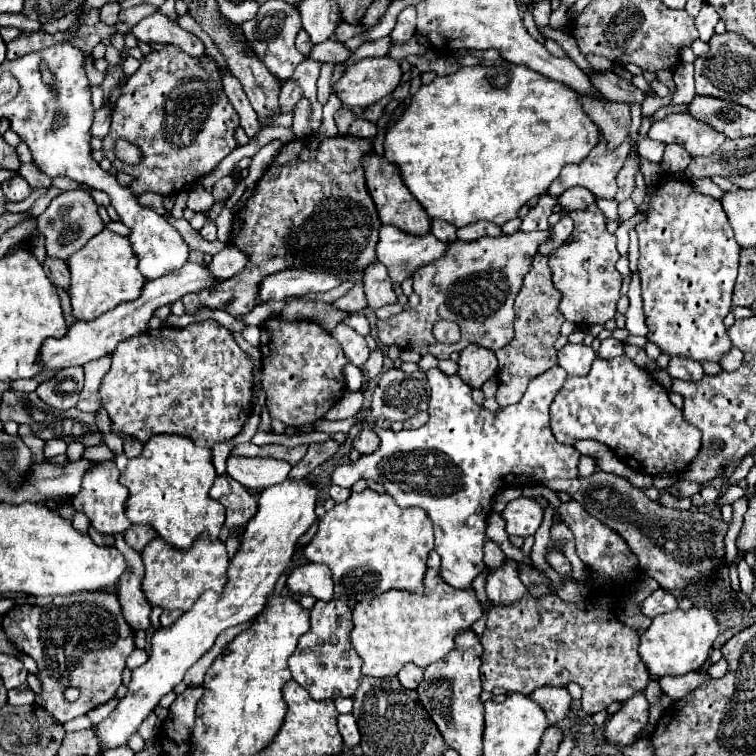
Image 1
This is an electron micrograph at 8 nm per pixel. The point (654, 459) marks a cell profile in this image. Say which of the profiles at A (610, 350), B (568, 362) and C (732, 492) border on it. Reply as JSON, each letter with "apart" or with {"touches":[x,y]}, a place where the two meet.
{"A":{"touches":[611,357]},"B":{"touches":[585,373]},"C":"apart"}

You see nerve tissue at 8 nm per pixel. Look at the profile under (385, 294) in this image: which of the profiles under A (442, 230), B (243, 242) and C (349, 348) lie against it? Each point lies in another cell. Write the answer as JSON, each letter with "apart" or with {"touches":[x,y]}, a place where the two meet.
{"A":"apart","B":{"touches":[370,264]},"C":"apart"}

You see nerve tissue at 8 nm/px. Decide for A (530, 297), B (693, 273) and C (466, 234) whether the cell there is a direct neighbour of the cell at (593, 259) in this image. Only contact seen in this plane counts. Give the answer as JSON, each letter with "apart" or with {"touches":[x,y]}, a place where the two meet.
{"A":{"touches":[557,288]},"B":"apart","C":"apart"}

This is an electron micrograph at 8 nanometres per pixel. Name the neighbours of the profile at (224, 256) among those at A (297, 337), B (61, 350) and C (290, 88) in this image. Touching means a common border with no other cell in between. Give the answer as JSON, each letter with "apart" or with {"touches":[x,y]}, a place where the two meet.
{"A":"apart","B":{"touches":[210,274]},"C":"apart"}

